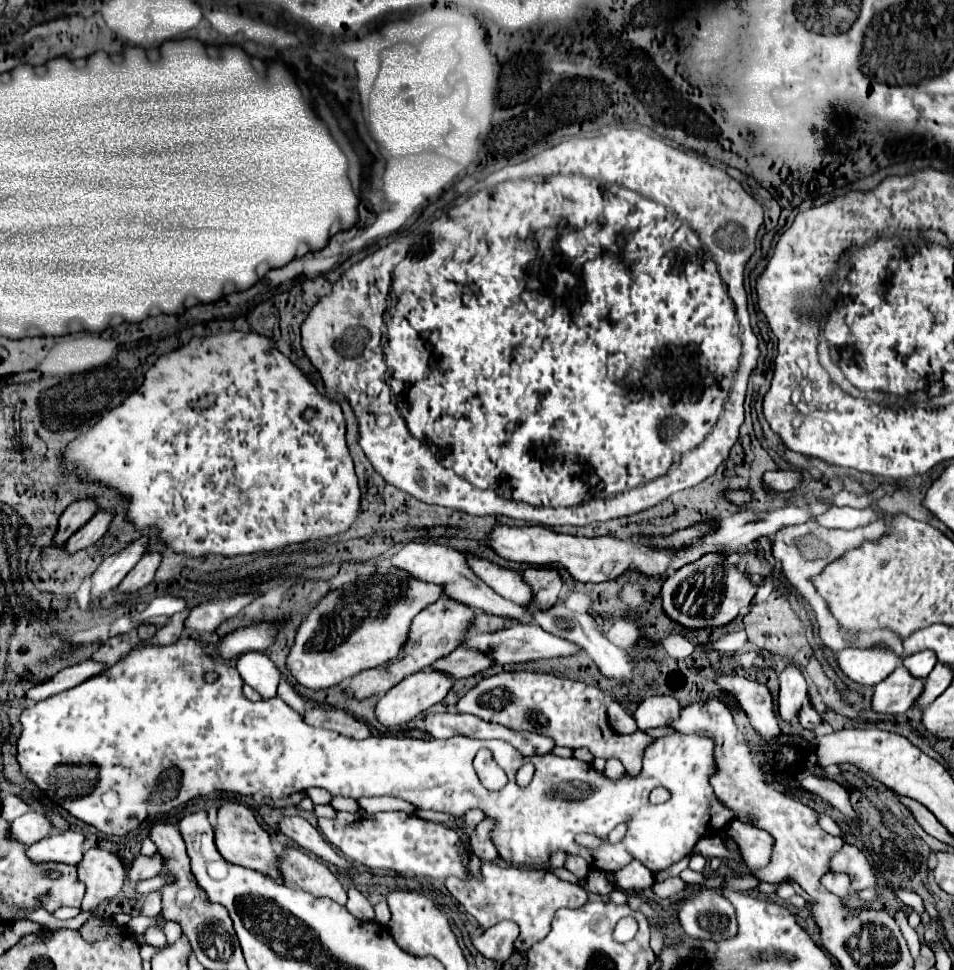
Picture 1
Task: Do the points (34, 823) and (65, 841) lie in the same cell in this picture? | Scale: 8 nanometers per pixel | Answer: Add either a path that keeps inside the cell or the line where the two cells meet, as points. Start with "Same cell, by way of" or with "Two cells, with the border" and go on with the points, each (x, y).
Two cells, with the border (27, 847), (31, 847), (31, 844), (37, 843), (39, 840), (42, 840), (43, 838), (50, 836), (52, 833), (55, 832), (55, 830)

